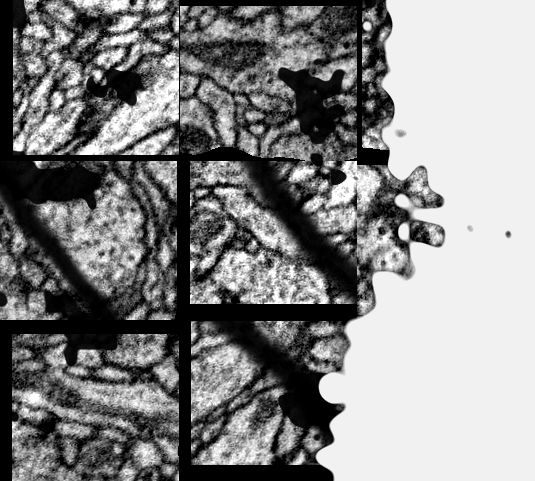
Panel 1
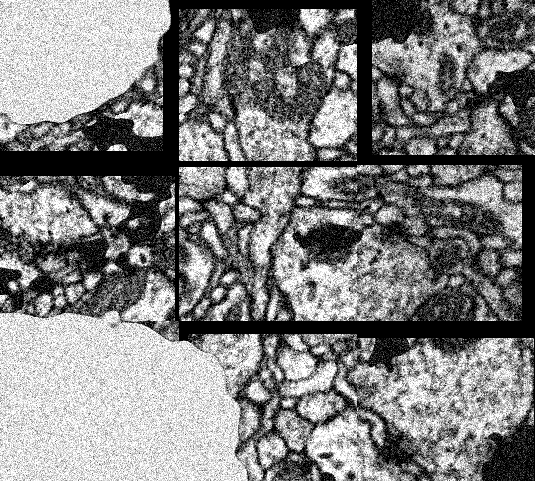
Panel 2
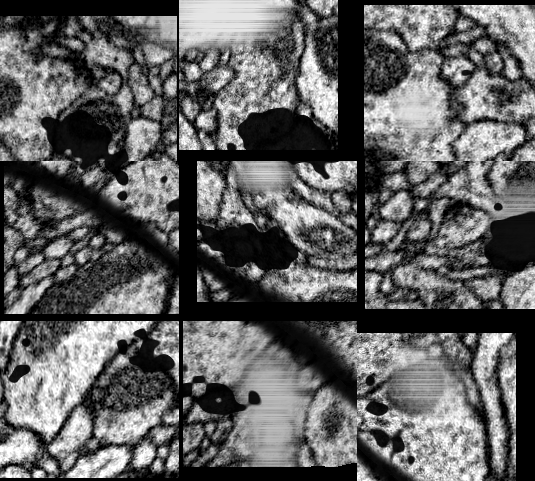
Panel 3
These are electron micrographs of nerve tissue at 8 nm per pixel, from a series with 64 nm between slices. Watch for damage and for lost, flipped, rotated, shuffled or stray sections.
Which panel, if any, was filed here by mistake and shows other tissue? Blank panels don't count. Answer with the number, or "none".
none

